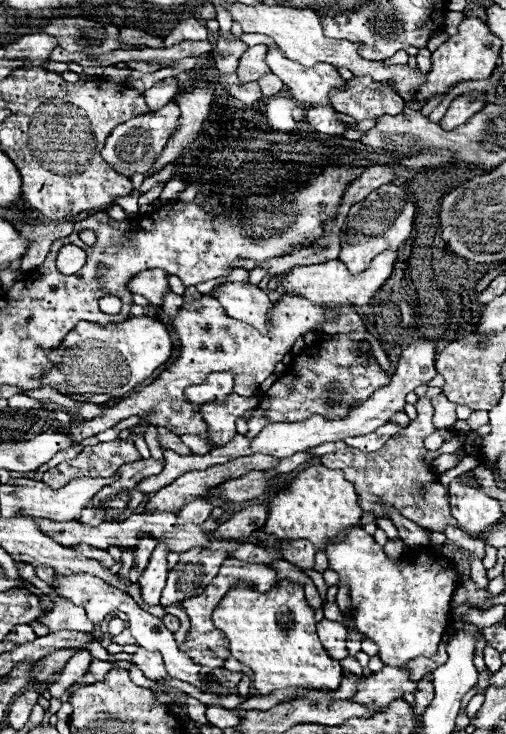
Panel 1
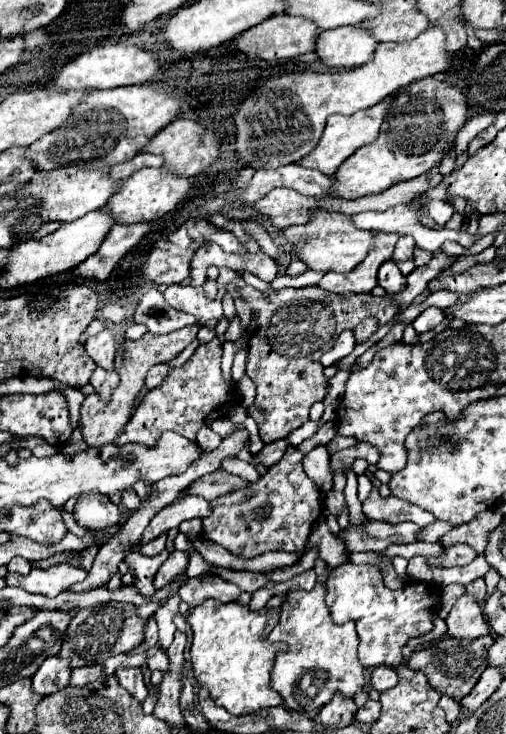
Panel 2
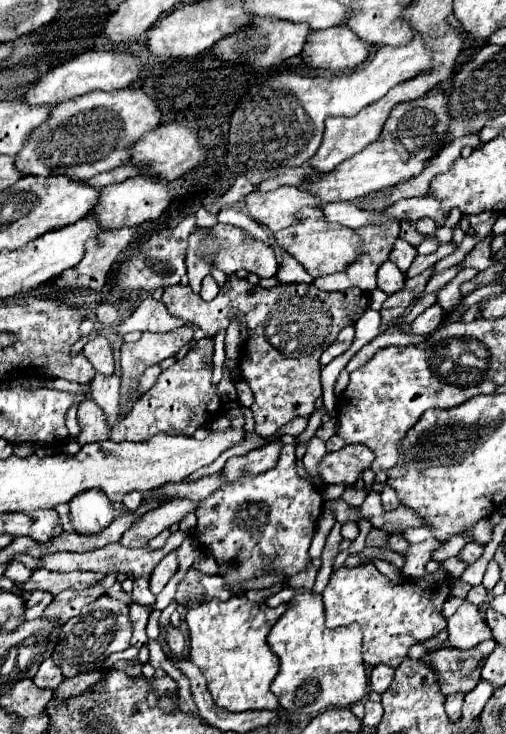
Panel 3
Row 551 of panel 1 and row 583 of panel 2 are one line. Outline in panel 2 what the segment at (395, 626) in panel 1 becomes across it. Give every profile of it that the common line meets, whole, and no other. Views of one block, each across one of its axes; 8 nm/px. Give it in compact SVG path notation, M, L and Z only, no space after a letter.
M352 562L332 570L326 580L326 604L330 608L332 620L344 624L348 620L356 622L356 632L360 638L358 658L368 666L396 666L402 662L402 648L412 636L422 636L432 630L432 612L438 606L438 586L426 582L412 582L402 590L388 590L382 582L382 574L376 566L356 566Z

